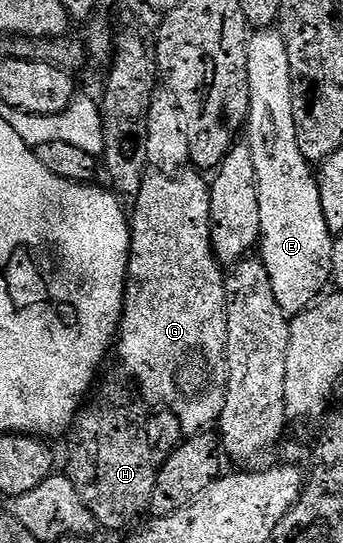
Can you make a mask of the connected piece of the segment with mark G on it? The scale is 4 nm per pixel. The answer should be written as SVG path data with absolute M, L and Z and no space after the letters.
M187 171L182 174L183 181L175 175L147 175L143 178L143 185L139 188L135 201L135 213L130 214L131 226L131 257L127 260L125 281L127 290L123 293L123 311L119 332L115 343L115 353L126 373L133 377L137 383L142 399L153 409L164 409L172 412L180 421L183 435L187 437L198 436L205 430L212 428L219 420L221 411L225 407L225 395L227 394L227 287L225 273L221 268L215 252L211 246L211 190L208 178L195 171Z

